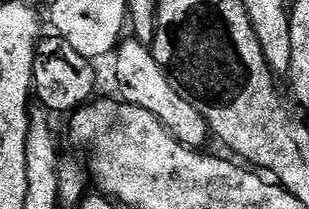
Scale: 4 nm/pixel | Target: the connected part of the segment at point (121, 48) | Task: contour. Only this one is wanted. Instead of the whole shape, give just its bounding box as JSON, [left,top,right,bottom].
[114,36,212,148]

